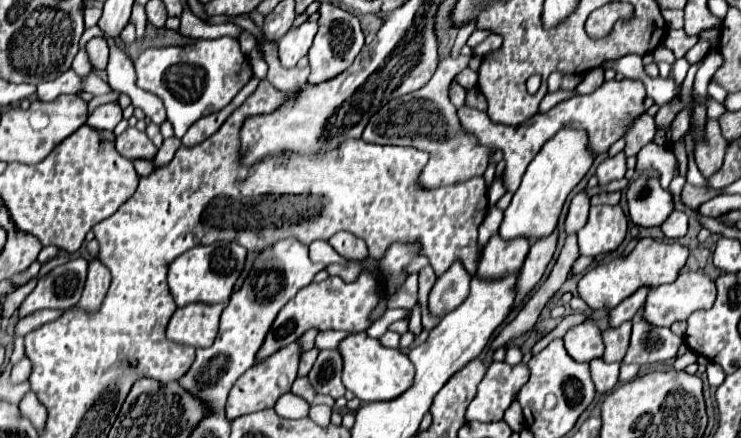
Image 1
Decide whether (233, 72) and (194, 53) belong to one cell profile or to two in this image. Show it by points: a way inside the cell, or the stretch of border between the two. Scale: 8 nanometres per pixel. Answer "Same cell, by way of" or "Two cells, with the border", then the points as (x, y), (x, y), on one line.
Same cell, by way of (212, 62)

